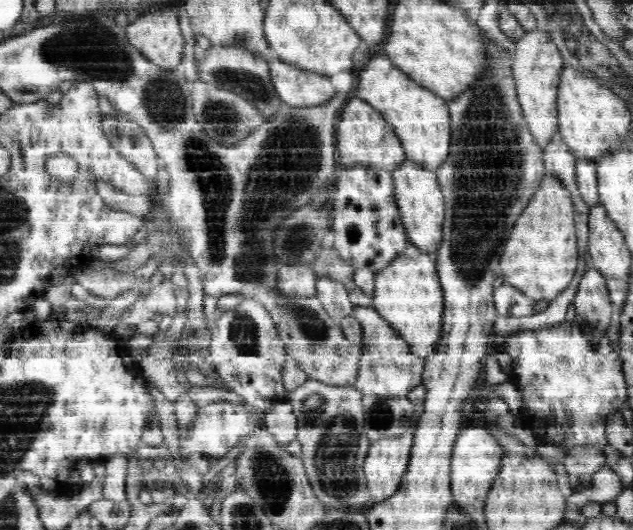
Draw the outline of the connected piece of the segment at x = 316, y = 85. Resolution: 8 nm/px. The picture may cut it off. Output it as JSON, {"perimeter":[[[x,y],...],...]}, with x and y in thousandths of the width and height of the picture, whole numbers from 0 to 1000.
{"perimeter":[[[442,111],[430,113],[425,121],[425,140],[433,170],[447,196],[455,200],[509,200],[518,187],[532,179],[532,166],[520,143],[483,134],[469,121],[452,119]]]}

